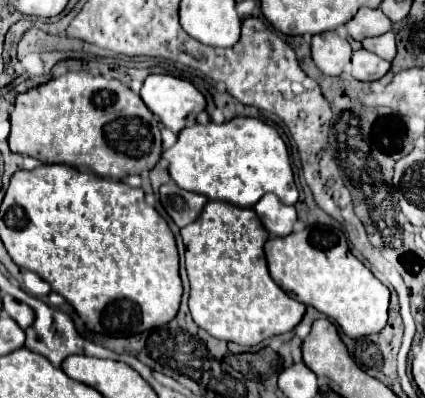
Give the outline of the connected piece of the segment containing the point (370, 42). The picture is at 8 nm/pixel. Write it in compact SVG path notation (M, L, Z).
M388 31L384 35L378 35L378 37L368 37L362 41L364 49L376 53L378 57L386 59L386 61L392 61L394 55L396 55L396 43L394 43L394 31Z

